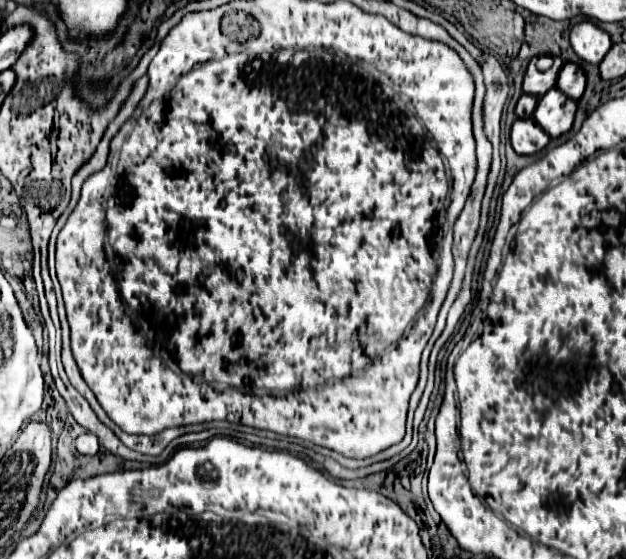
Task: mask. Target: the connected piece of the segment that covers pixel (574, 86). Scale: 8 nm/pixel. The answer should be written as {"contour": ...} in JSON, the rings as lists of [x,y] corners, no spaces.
{"contour":[[[566,62],[558,74],[558,82],[556,88],[562,90],[568,98],[578,100],[584,94],[586,88],[586,74],[580,66],[576,66],[574,62]]]}

